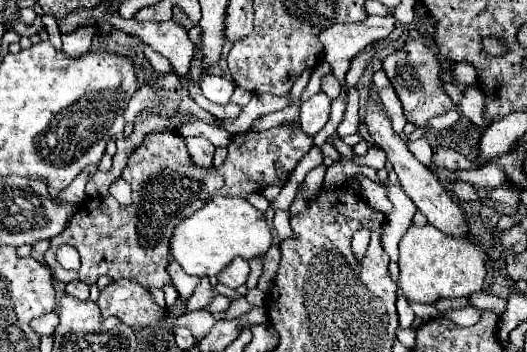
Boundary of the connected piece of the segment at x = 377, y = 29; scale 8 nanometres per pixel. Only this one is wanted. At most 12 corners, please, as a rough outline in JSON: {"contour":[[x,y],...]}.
{"contour":[[392,16],[334,24],[320,34],[342,86],[354,54],[394,30]]}

